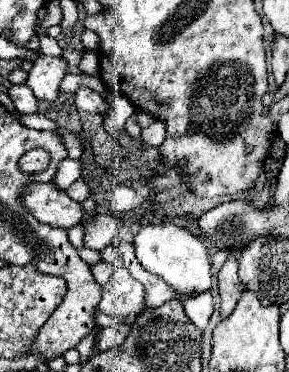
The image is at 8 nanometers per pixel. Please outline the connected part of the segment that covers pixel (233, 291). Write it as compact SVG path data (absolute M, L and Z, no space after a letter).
M228 256L228 260L224 262L224 266L218 272L218 288L220 288L220 316L228 316L234 306L236 300L240 296L240 292L244 290L240 278L238 278L238 260L236 256Z

